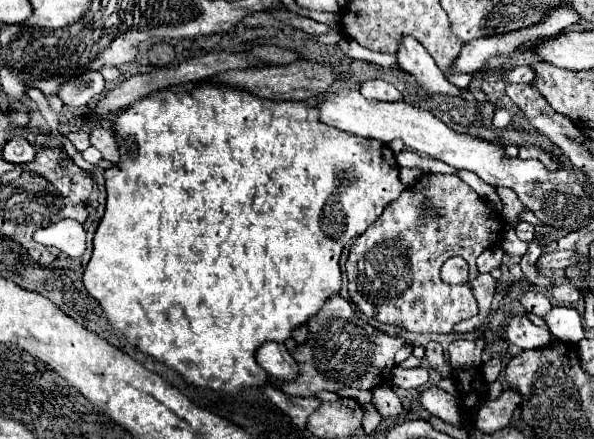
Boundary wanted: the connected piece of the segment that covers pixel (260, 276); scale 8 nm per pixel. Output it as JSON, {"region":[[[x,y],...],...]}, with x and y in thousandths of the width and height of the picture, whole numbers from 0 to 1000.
{"region":[[[340,189],[333,194],[323,212],[286,212],[286,207],[269,207],[269,212],[259,212],[259,216],[249,216],[242,226],[236,226],[232,235],[219,239],[219,248],[212,248],[209,257],[202,262],[185,262],[182,267],[185,280],[189,280],[189,294],[199,303],[199,330],[202,330],[202,371],[189,385],[178,385],[178,435],[182,435],[182,458],[178,458],[178,485],[162,522],[162,535],[158,535],[158,576],[155,576],[155,590],[138,626],[138,640],[141,640],[141,654],[145,663],[168,690],[178,727],[185,731],[189,749],[202,754],[219,786],[232,790],[239,804],[266,818],[269,827],[276,827],[279,836],[293,841],[296,850],[303,850],[310,859],[313,872],[323,872],[330,882],[354,882],[360,891],[380,891],[380,895],[391,895],[391,891],[407,891],[414,882],[434,882],[434,877],[448,877],[451,872],[451,854],[444,850],[444,841],[434,831],[431,822],[431,800],[438,786],[451,781],[451,777],[465,777],[465,781],[478,781],[481,772],[492,768],[492,754],[502,749],[505,740],[515,740],[515,731],[529,718],[535,718],[542,708],[542,695],[549,695],[549,686],[572,667],[572,654],[576,654],[576,617],[572,617],[572,581],[576,581],[576,567],[579,558],[596,544],[599,535],[606,535],[616,517],[623,517],[636,490],[646,481],[646,472],[660,458],[667,458],[677,440],[680,440],[680,421],[670,403],[670,371],[667,371],[667,358],[663,349],[643,326],[643,321],[630,321],[630,317],[613,317],[613,312],[603,312],[603,308],[589,308],[589,303],[579,303],[579,298],[569,298],[562,289],[552,289],[539,276],[535,267],[535,248],[522,248],[515,235],[508,230],[444,230],[444,226],[434,226],[421,212],[407,212],[407,207],[397,207],[397,203],[380,203],[380,198],[370,198],[370,194],[350,194],[350,189]]]}

